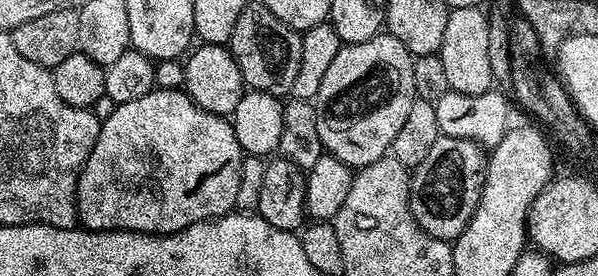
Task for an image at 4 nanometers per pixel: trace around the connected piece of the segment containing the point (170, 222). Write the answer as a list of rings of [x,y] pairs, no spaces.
[[[154,87],[143,98],[116,105],[114,113],[101,121],[99,138],[77,183],[80,227],[90,232],[146,232],[149,236],[166,236],[204,220],[227,216],[237,208],[243,153],[232,123],[226,117],[203,110],[188,92],[177,88]]]

